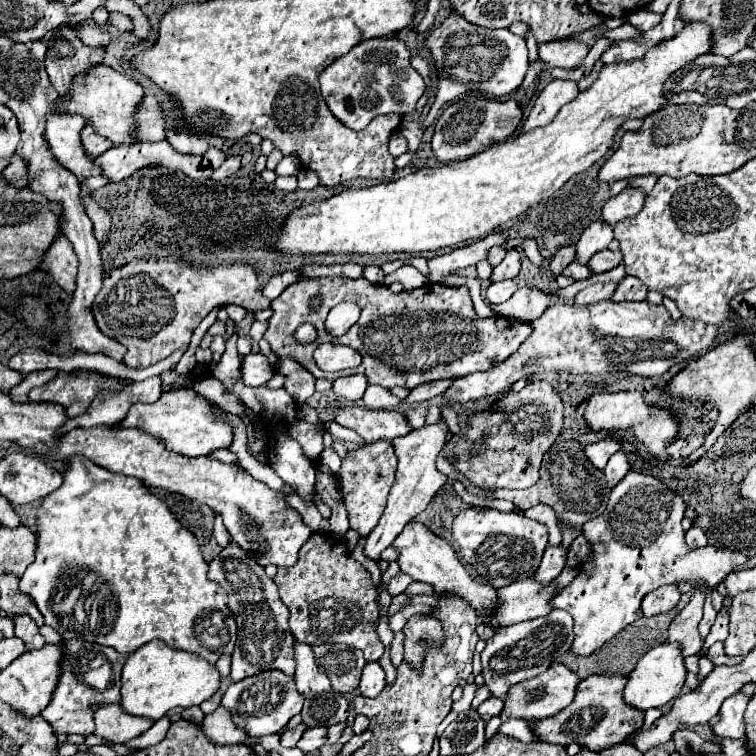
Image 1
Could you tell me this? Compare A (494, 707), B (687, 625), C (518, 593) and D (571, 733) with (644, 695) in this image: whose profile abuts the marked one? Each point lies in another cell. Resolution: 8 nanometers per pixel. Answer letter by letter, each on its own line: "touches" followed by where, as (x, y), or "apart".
A: apart
B: touches (679, 645)
C: apart
D: touches (627, 702)

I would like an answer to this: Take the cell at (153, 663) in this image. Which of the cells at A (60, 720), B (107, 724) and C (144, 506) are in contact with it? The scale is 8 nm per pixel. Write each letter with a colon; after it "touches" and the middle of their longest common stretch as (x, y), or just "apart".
A: touches (120, 679)
B: touches (135, 714)
C: touches (175, 649)

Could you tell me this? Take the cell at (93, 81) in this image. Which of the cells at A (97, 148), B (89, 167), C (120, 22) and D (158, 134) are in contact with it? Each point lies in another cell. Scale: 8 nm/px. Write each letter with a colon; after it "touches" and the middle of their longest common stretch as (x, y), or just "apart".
A: touches (101, 134)
B: touches (74, 113)
C: apart
D: touches (136, 121)

